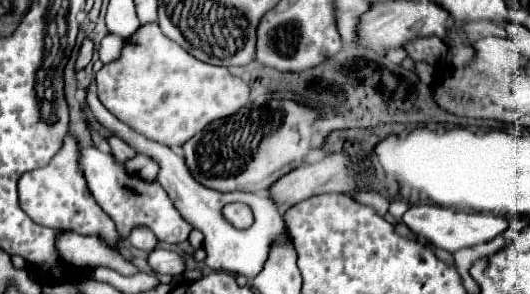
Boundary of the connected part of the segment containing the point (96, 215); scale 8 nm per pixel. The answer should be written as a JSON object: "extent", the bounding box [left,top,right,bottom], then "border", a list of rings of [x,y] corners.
{"extent":[19,134,119,244],"border":[[[67,134],[61,150],[45,168],[31,170],[19,178],[19,204],[31,220],[37,220],[37,224],[47,224],[51,228],[69,228],[77,234],[99,234],[109,244],[113,244],[119,240],[115,224],[107,220],[105,212],[91,196],[79,168],[79,156],[79,142],[71,134]]]}

